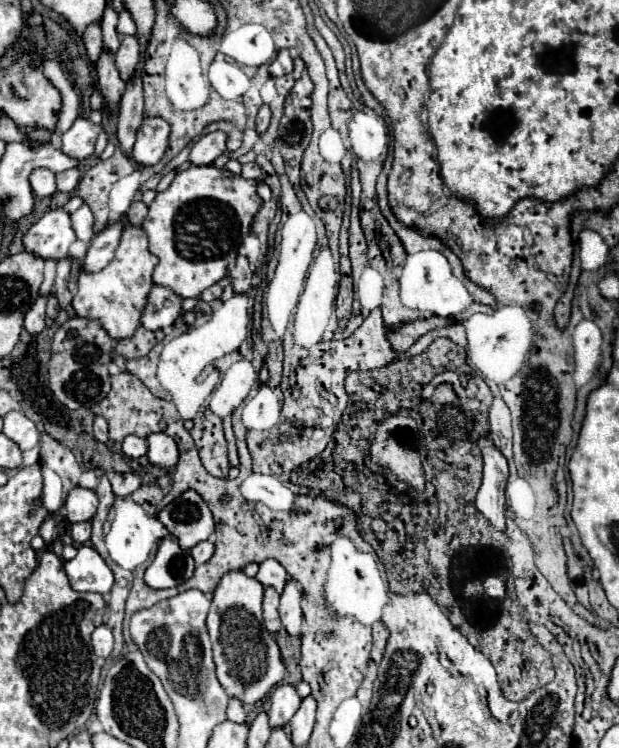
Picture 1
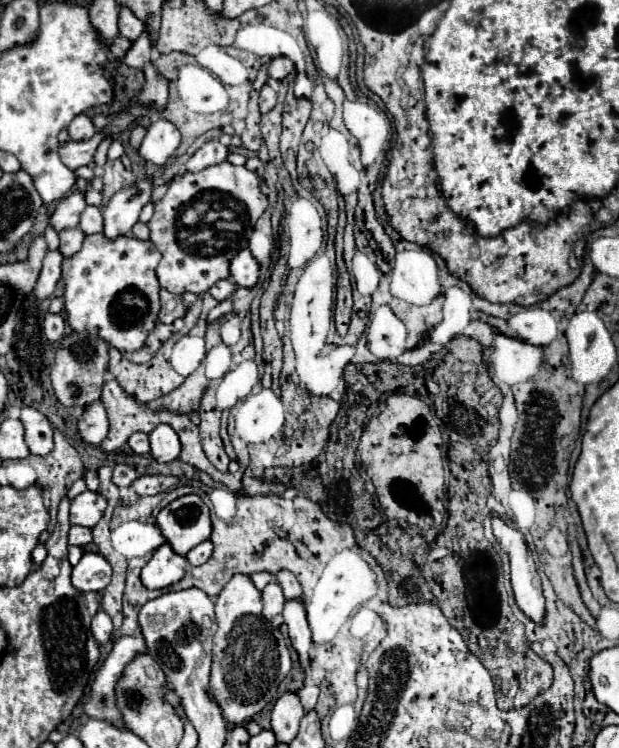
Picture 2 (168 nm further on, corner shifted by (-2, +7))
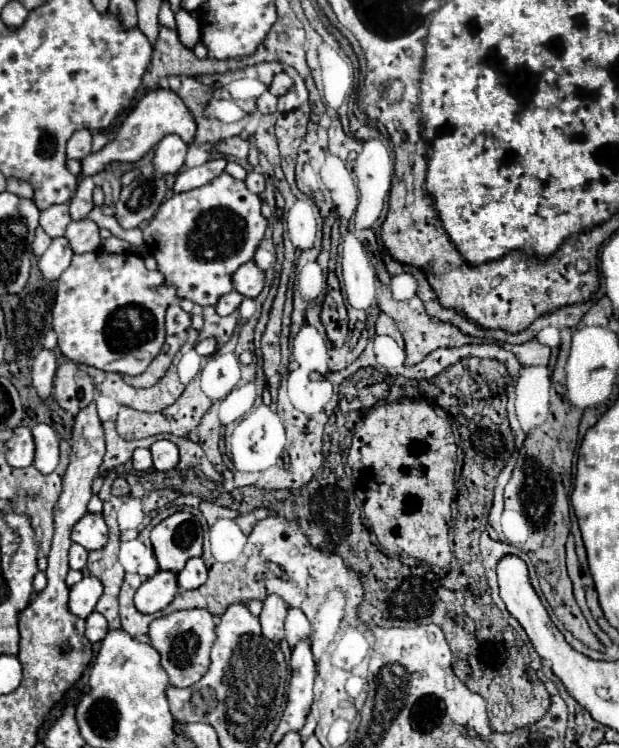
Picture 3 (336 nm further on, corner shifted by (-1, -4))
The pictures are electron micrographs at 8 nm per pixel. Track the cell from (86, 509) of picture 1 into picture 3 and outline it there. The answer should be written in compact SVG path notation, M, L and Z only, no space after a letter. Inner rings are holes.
M86 514L72 528L72 542L80 544L88 552L104 548L108 542L108 528L100 514Z

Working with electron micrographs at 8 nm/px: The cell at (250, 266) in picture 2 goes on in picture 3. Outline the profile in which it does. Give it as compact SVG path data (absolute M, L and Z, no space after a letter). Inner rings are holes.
M246 262L244 266L240 266L232 276L232 280L234 280L234 290L246 298L256 298L266 284L264 272L254 262Z

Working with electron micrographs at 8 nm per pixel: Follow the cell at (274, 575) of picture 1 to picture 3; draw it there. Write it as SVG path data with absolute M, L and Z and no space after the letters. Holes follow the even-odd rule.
M290 608L288 610L288 618L286 618L286 640L290 650L300 642L300 640L308 640L310 638L310 622L304 616L302 610L298 608Z

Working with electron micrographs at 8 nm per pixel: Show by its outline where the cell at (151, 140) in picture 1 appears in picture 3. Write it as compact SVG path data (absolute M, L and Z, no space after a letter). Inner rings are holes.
M170 134L162 138L162 142L154 150L154 168L160 174L178 174L184 166L186 150L188 150L188 144L180 140L180 136Z

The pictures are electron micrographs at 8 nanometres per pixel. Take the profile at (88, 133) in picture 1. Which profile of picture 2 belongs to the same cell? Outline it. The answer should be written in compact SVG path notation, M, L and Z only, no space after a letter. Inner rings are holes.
M81 113L81 115L77 115L71 123L69 123L69 127L67 127L67 131L69 131L69 137L73 139L73 141L83 141L83 139L91 139L95 133L97 133L97 129L95 129L95 125L91 123L91 119L85 115L85 113Z

